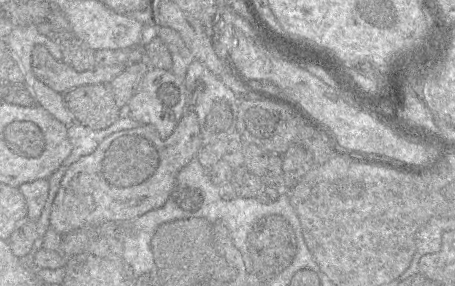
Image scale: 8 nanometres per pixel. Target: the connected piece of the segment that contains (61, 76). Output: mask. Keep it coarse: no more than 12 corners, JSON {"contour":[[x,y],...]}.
{"contour":[[41,45],[32,71],[56,92],[109,84],[128,65],[78,72]]}

